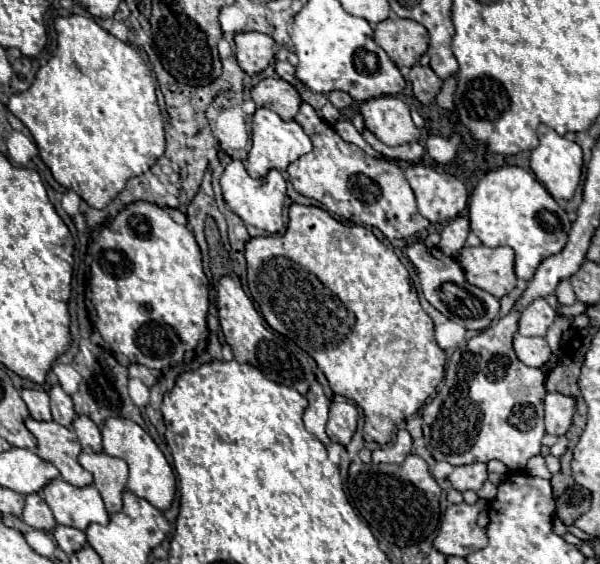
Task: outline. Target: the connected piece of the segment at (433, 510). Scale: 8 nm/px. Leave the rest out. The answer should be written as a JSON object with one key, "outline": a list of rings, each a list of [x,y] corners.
{"outline":[[[409,454],[403,464],[363,464],[355,460],[349,468],[349,492],[359,514],[377,528],[381,536],[399,548],[421,544],[439,526],[441,488],[429,472],[429,464]]]}

